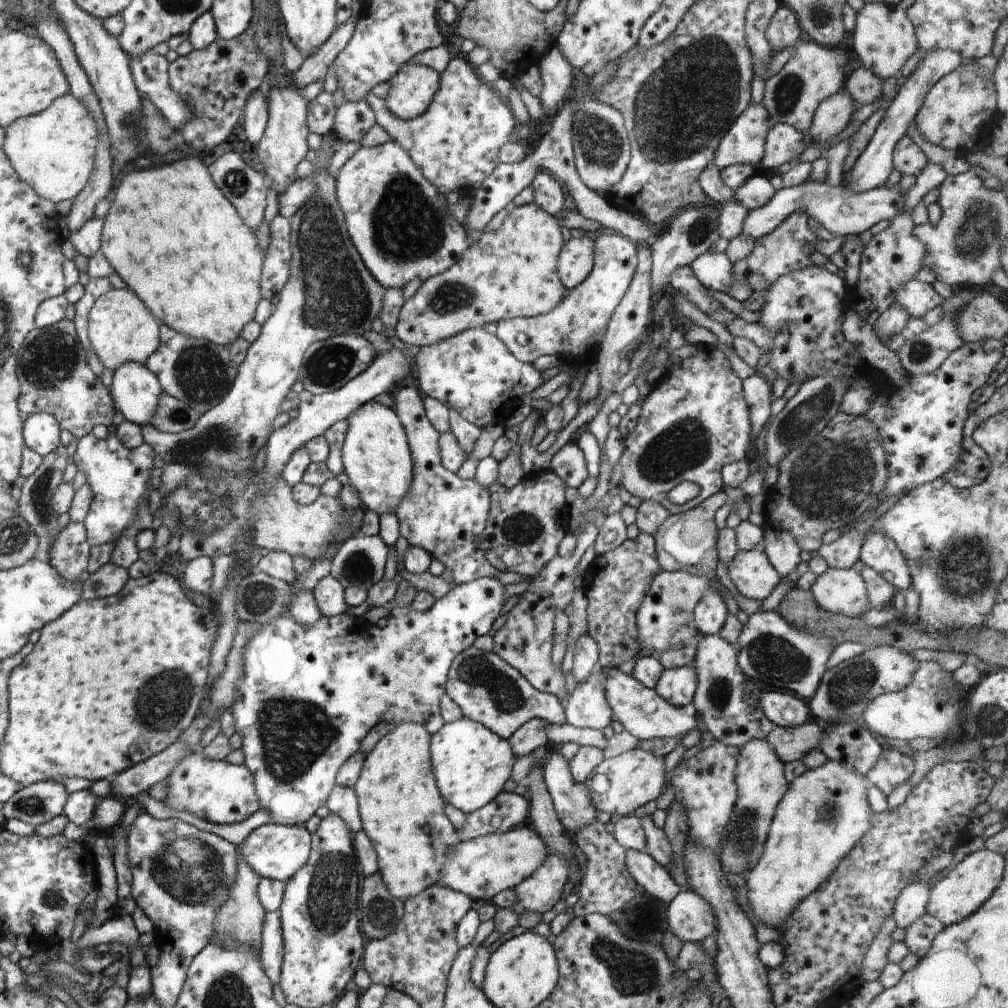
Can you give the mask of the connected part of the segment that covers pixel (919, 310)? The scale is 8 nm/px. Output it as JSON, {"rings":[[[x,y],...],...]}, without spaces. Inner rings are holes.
{"rings":[[[916,279],[902,282],[896,290],[894,304],[902,306],[910,318],[922,319],[927,312],[937,306],[943,305],[944,299],[931,284]]]}

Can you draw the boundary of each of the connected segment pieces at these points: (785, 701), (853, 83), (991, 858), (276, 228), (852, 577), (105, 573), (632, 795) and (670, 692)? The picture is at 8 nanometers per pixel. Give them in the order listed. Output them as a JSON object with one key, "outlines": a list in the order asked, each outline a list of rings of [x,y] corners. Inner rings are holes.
{"outlines":[[[[766,691],[762,694],[761,706],[766,719],[775,726],[801,726],[812,719],[809,706],[792,694]]],[[[861,67],[846,80],[846,92],[857,106],[872,104],[876,98],[882,96],[883,82],[872,70]]],[[[988,848],[968,854],[954,870],[948,872],[946,878],[942,878],[940,882],[937,882],[931,888],[927,914],[934,916],[945,926],[949,926],[961,922],[977,912],[978,908],[981,908],[982,904],[990,899],[994,890],[1002,882],[1004,862],[1005,858],[1002,855],[998,854],[998,852],[992,852]]],[[[279,215],[269,225],[270,242],[263,261],[261,296],[275,302],[289,278],[291,227],[288,219]]],[[[828,568],[810,588],[816,603],[824,610],[858,617],[870,610],[868,588],[860,572],[852,569]]],[[[108,563],[100,570],[90,574],[82,586],[82,599],[93,600],[119,594],[129,580],[129,572]]],[[[636,749],[615,758],[603,759],[590,772],[588,782],[586,782],[590,804],[594,806],[594,809],[611,815],[617,814],[620,817],[630,814],[652,800],[657,800],[663,794],[664,784],[666,784],[665,758],[654,756],[650,750],[646,749]],[[597,774],[604,774],[610,781],[610,788],[604,794],[596,793],[591,787],[591,781]]],[[[687,665],[682,668],[665,669],[654,690],[658,692],[660,698],[674,706],[687,706],[693,702],[696,686],[698,686],[696,670]]]]}

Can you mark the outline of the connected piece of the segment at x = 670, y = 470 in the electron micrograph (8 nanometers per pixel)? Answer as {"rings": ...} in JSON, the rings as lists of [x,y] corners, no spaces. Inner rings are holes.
{"rings":[[[698,346],[700,352],[694,358],[685,359],[678,366],[664,368],[665,377],[661,379],[642,402],[640,418],[634,430],[622,438],[621,487],[642,501],[650,500],[668,508],[670,515],[686,513],[706,498],[724,490],[722,468],[732,462],[750,459],[750,412],[744,398],[744,384],[729,365],[726,356],[715,346]],[[682,482],[692,482],[700,488],[700,494],[687,504],[673,504],[668,500],[668,492]]]}

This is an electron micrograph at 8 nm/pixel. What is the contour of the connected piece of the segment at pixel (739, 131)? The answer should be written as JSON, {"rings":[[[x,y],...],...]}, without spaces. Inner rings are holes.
{"rings":[[[752,103],[722,138],[713,163],[722,171],[732,164],[752,164],[758,169],[764,157],[766,134],[773,126],[763,105]]]}

